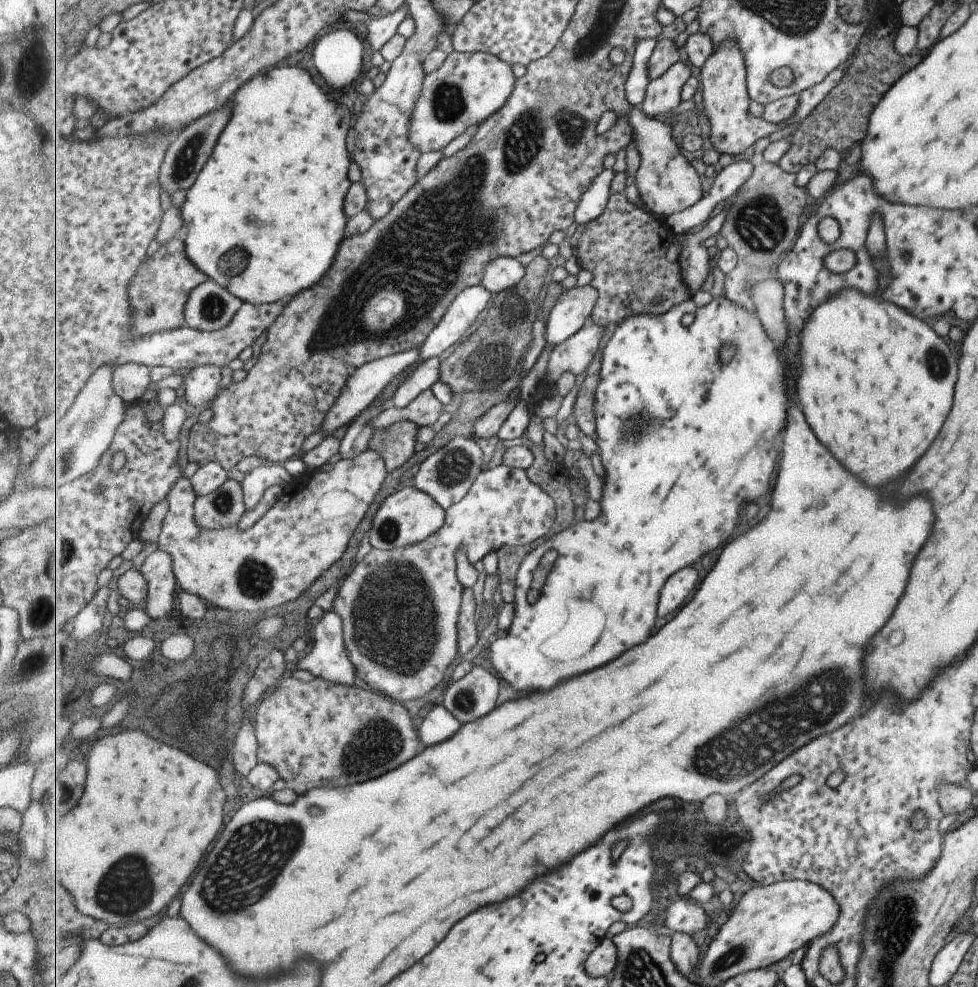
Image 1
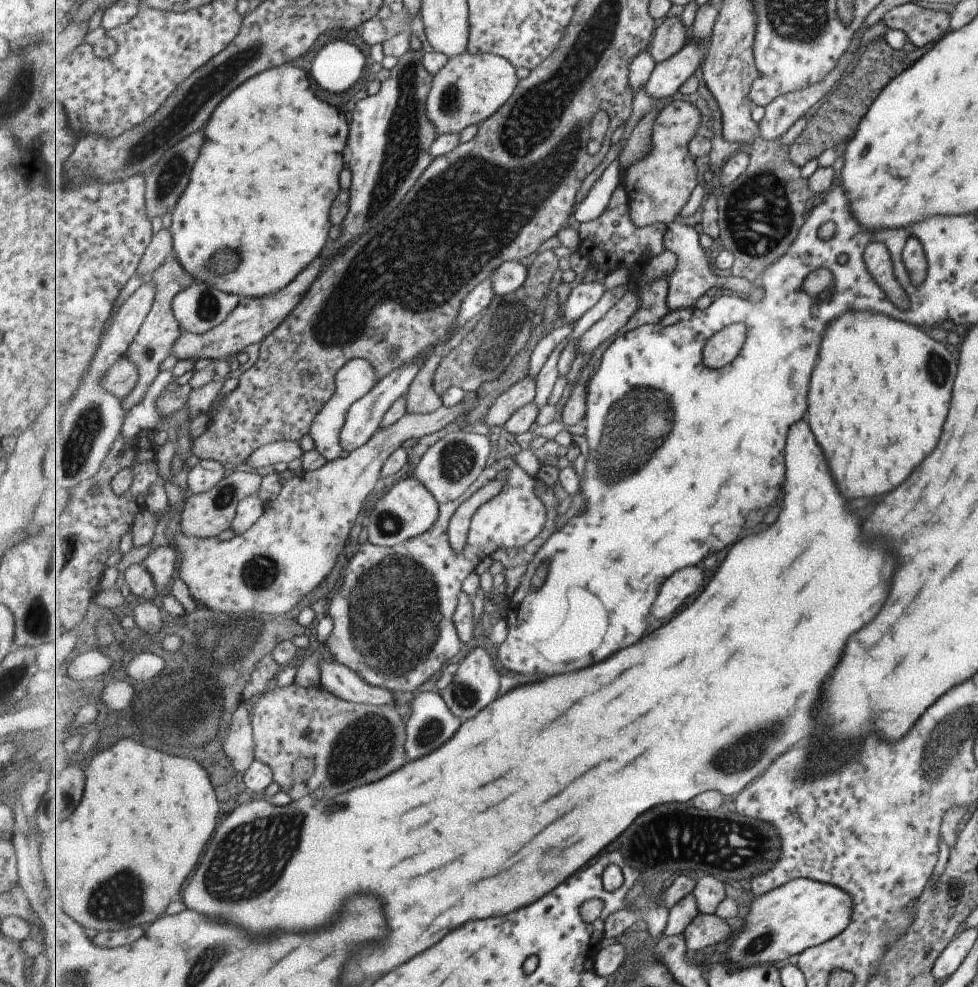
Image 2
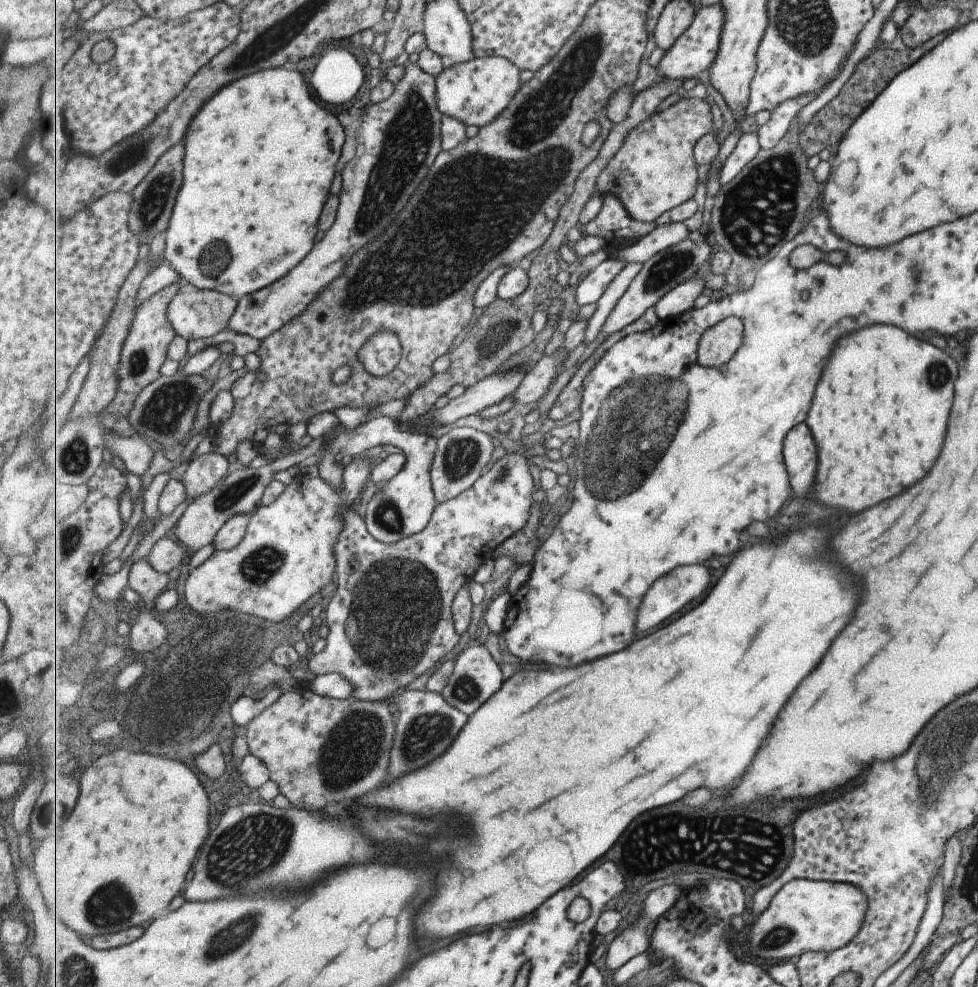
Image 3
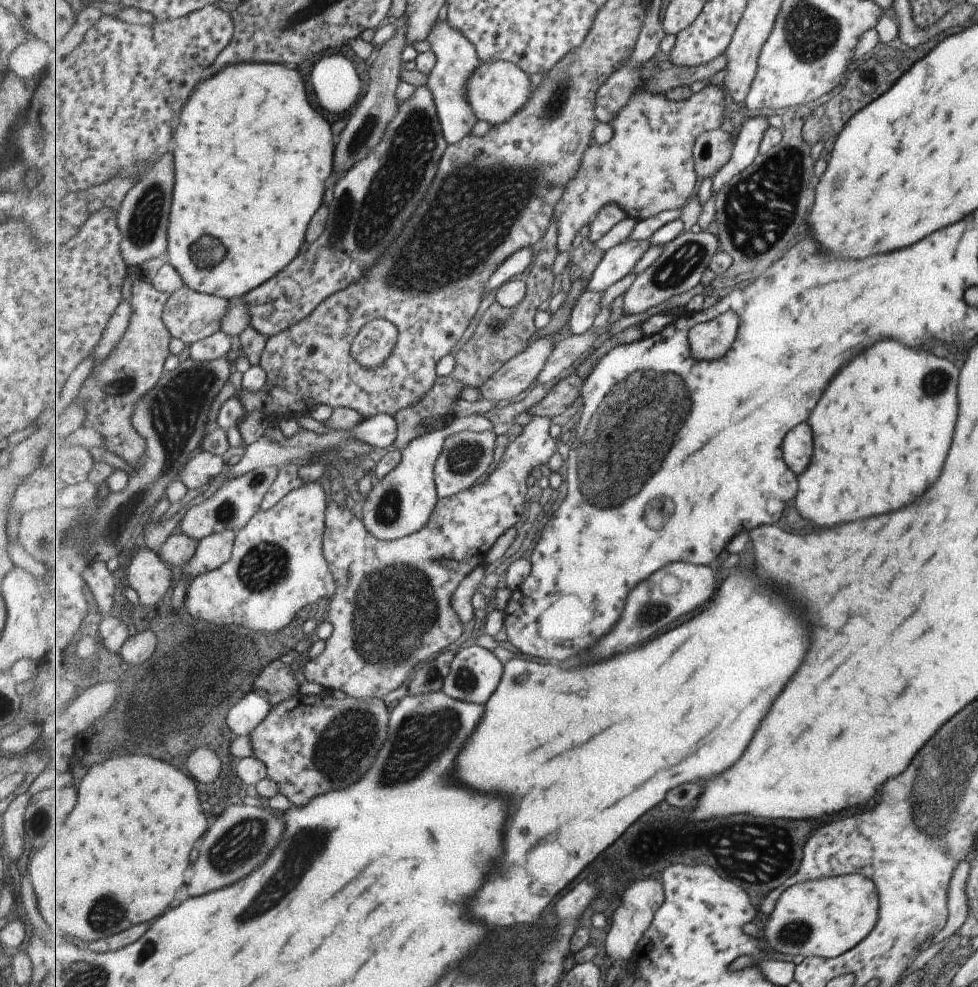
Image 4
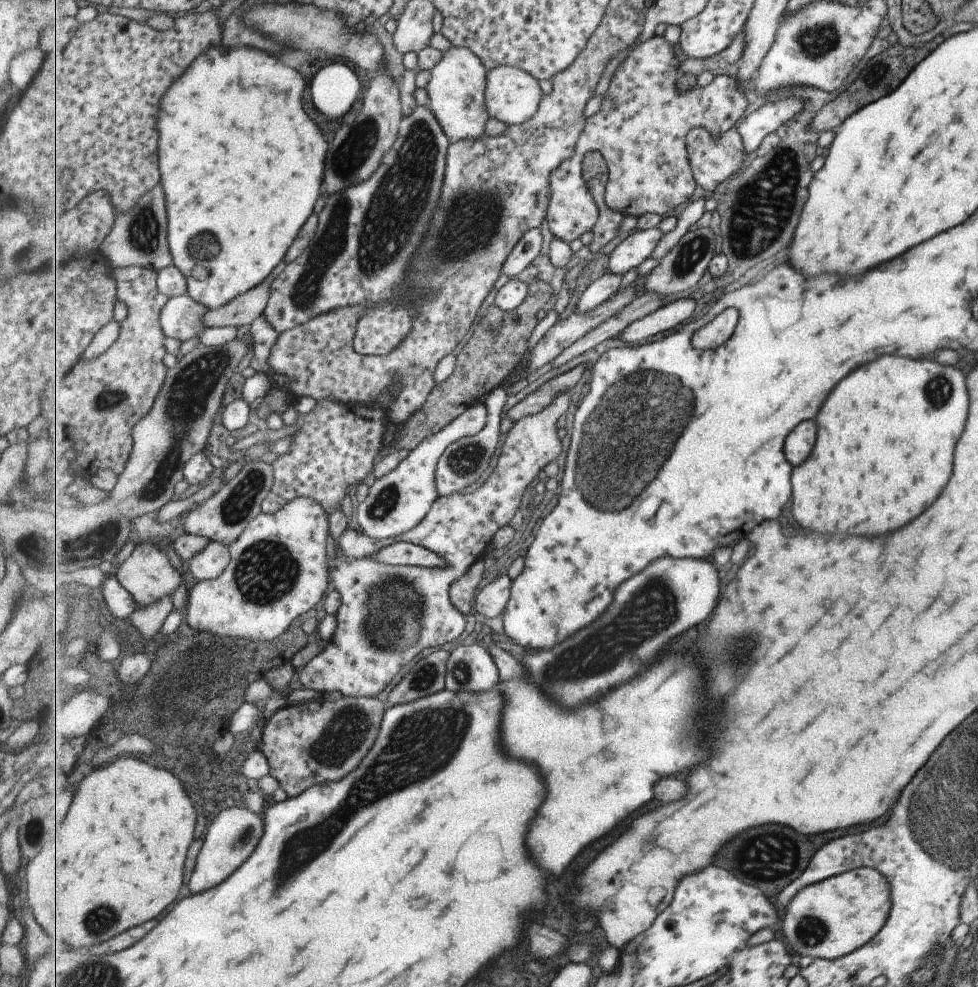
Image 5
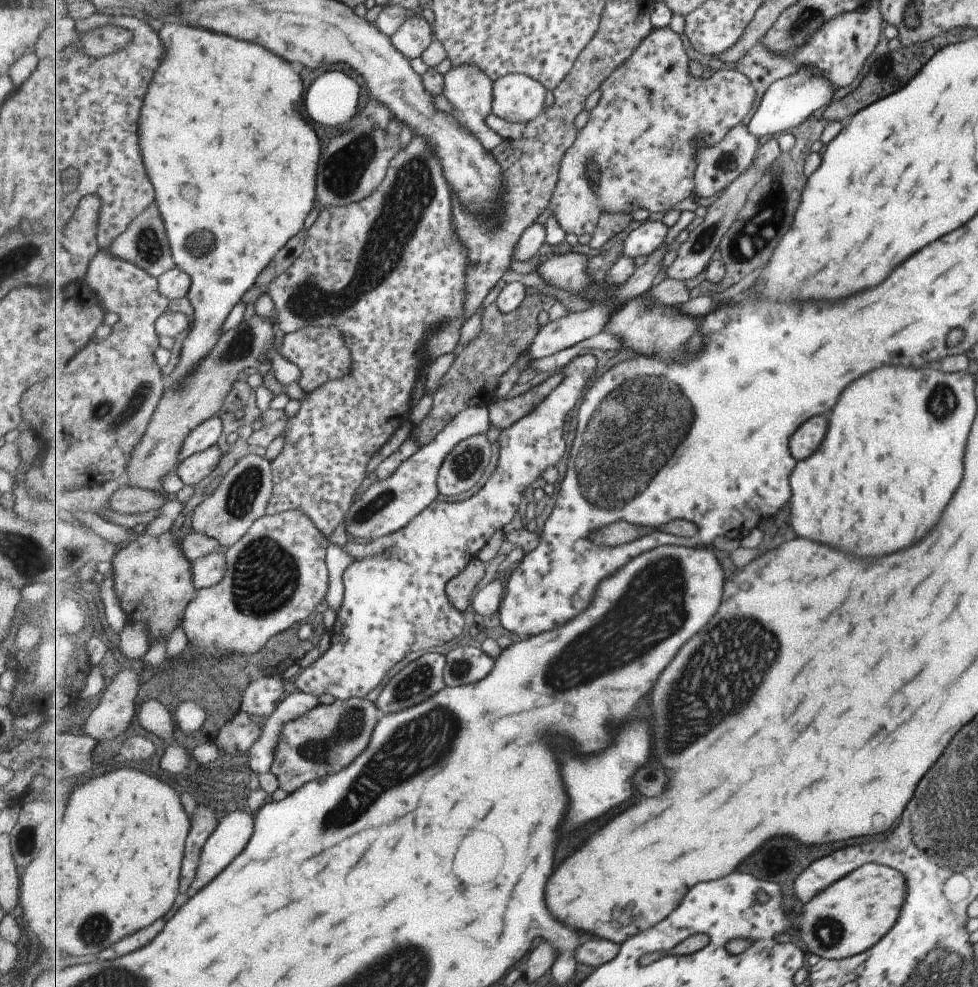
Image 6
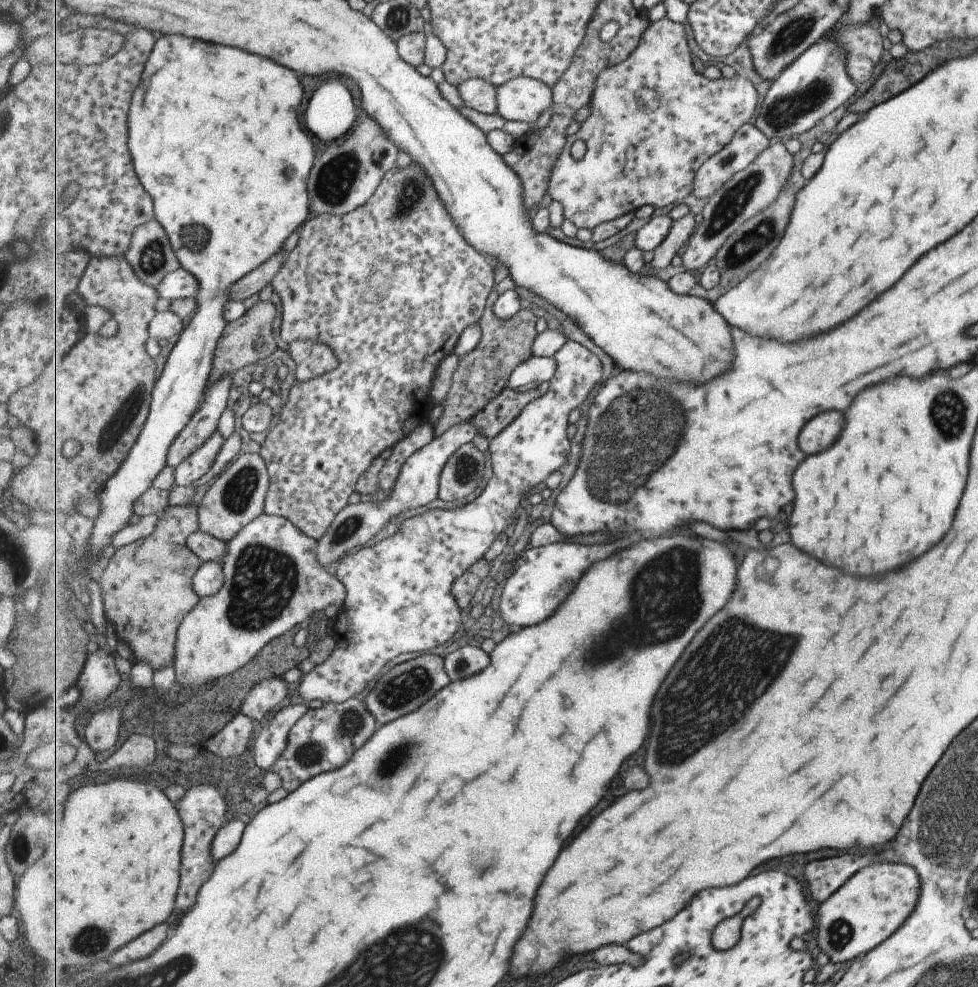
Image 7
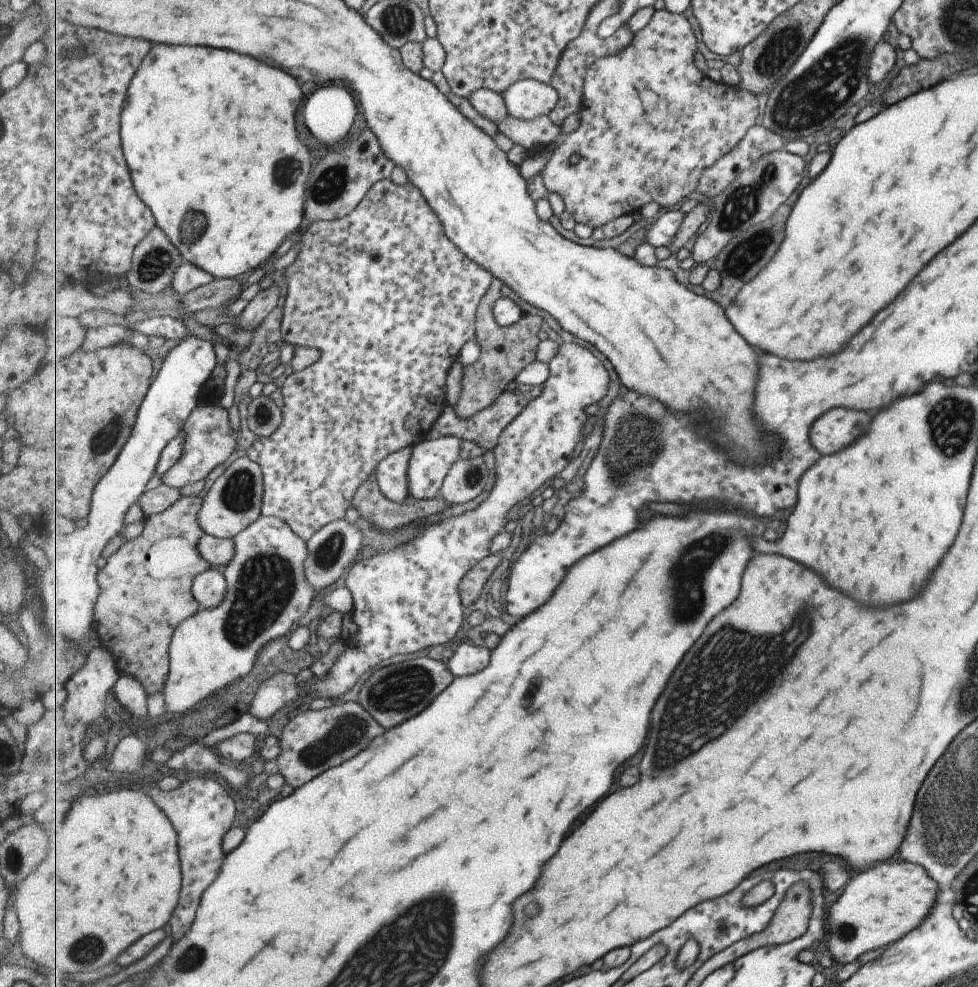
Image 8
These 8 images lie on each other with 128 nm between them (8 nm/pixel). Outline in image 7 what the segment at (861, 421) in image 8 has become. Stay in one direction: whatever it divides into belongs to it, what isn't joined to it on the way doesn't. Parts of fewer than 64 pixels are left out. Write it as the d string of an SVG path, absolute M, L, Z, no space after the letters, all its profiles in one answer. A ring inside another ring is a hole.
M841 412L819 414L801 432L801 450L805 450L805 454L815 454L825 450L837 438L841 424L843 424Z

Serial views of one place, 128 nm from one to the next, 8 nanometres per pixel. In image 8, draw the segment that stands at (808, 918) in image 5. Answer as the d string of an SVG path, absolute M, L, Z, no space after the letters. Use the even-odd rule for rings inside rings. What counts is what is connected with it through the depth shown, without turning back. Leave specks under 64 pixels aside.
M878 862L852 874L841 895L829 908L827 950L835 964L855 961L863 952L893 944L925 922L933 900L937 898L937 882L921 866L909 862Z

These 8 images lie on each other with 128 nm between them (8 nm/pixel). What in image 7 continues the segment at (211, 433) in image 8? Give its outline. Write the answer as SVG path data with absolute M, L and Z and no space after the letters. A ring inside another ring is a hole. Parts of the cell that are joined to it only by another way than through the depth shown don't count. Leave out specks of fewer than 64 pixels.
M215 432L201 448L197 448L197 452L175 467L173 471L175 485L189 486L203 478L215 464L215 458L221 452L225 439L219 432Z

